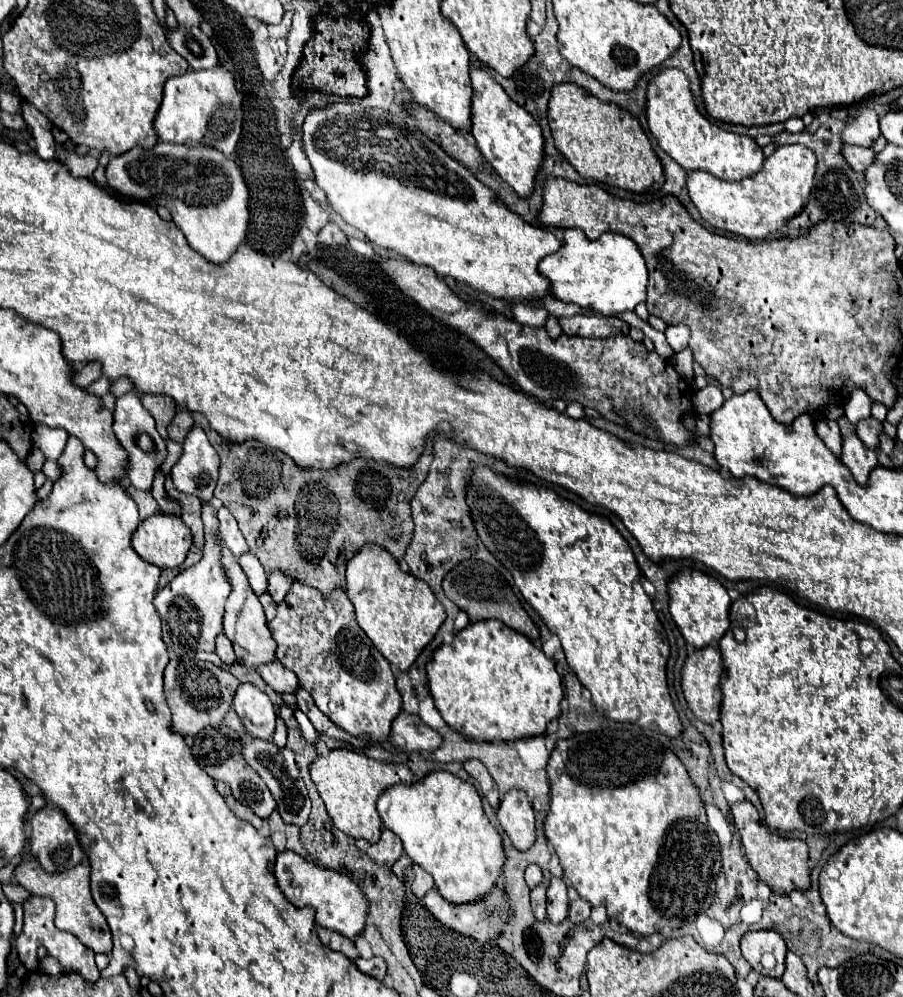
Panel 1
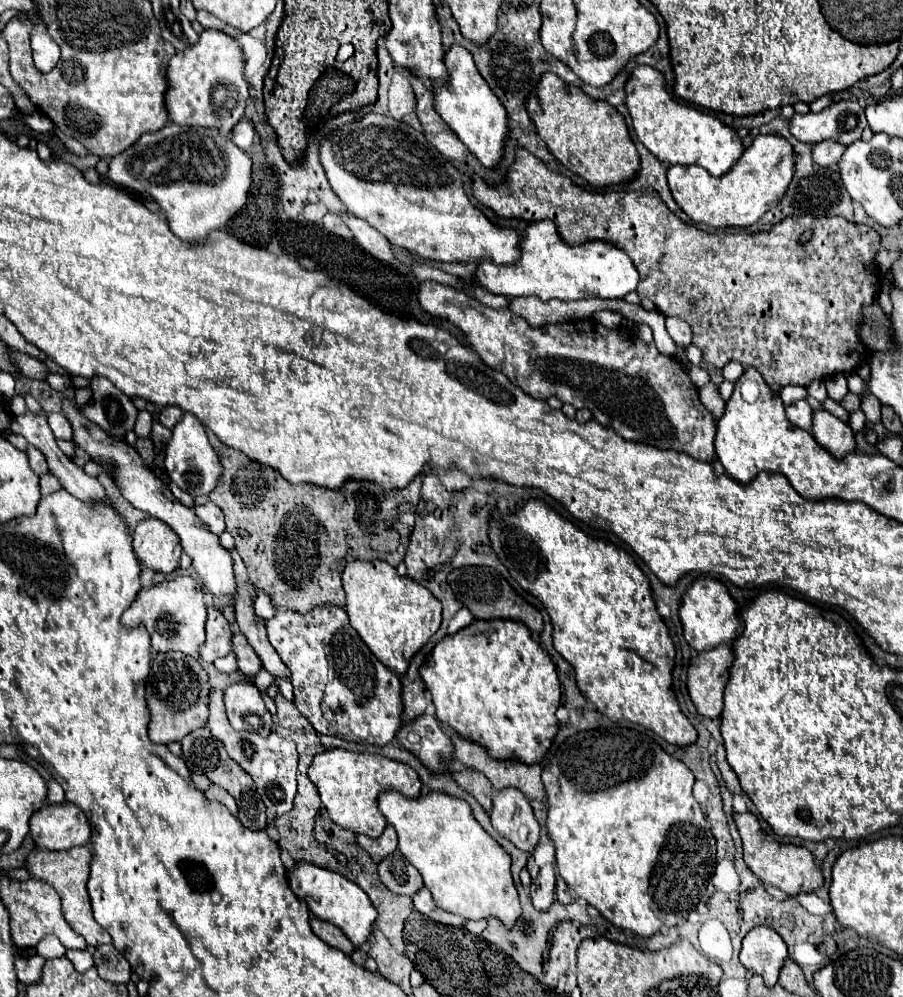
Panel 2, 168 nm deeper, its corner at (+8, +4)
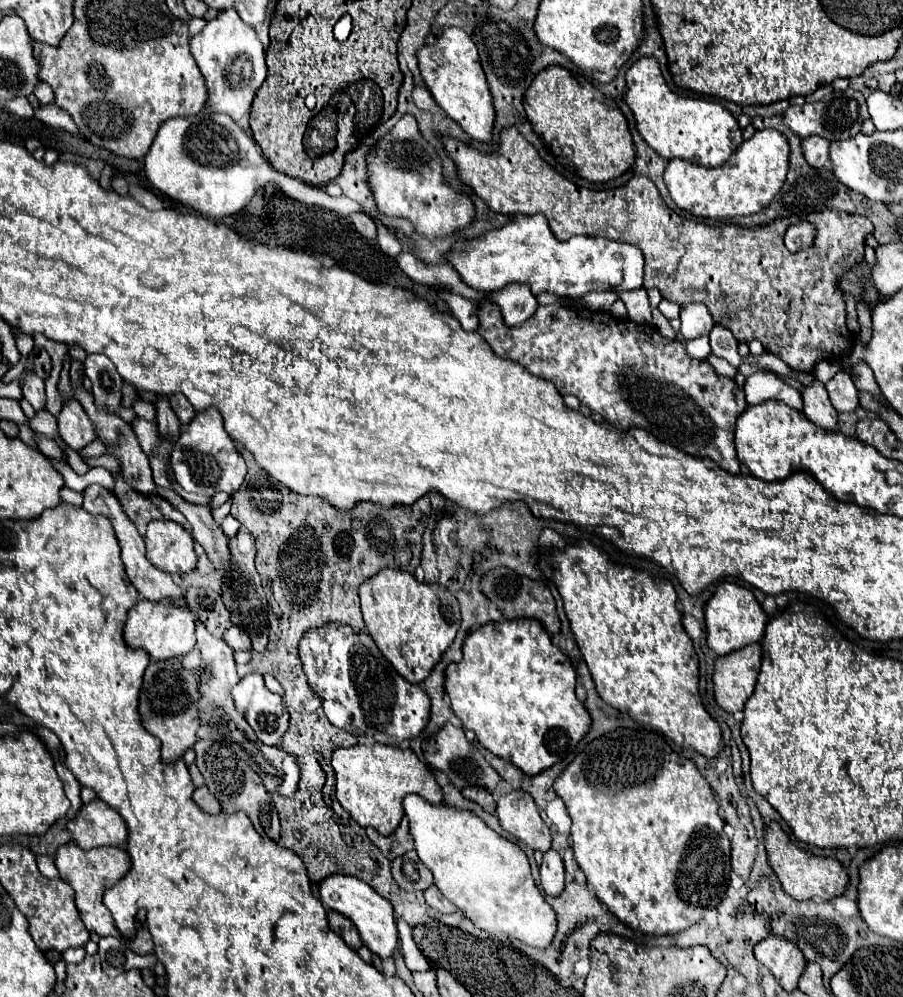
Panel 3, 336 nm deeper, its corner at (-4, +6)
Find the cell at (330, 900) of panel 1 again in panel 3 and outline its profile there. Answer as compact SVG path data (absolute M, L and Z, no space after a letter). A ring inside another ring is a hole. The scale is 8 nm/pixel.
M332 875L332 877L324 879L324 883L320 883L320 899L330 909L348 917L354 923L354 927L358 929L362 943L378 957L386 959L398 951L398 929L394 923L394 909L388 903L388 899L378 895L370 885L366 885L364 881L360 881L356 877Z

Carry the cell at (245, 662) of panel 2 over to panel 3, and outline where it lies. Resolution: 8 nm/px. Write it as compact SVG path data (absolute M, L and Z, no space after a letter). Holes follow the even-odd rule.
M232 625L226 633L224 633L224 641L234 649L234 651L252 651L250 645L250 637L236 625Z

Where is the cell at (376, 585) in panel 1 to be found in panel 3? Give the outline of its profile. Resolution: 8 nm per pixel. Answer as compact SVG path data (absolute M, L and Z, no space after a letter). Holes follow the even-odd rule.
M384 569L376 573L360 587L360 603L368 635L392 667L414 685L422 683L430 675L434 665L452 645L460 627L456 597L450 595L446 587L418 583L414 575L404 571Z

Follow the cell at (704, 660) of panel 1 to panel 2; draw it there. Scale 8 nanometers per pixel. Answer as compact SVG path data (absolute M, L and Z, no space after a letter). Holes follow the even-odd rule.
M722 643L716 649L700 651L688 667L688 695L700 715L716 719L722 713L722 691L732 665L732 649Z

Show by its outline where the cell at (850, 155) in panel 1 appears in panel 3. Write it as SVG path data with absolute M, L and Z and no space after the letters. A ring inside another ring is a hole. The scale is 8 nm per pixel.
M804 137L802 139L802 155L806 163L814 169L822 169L828 165L828 143L824 137Z

